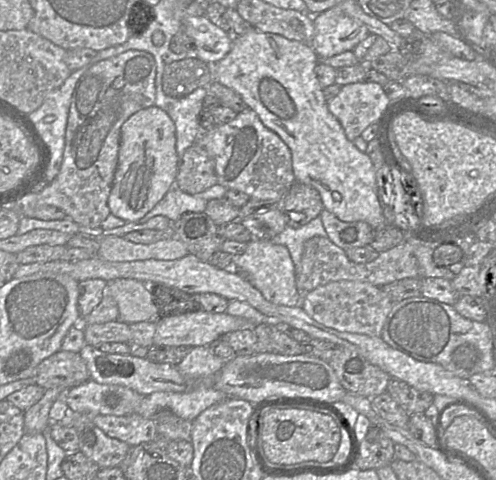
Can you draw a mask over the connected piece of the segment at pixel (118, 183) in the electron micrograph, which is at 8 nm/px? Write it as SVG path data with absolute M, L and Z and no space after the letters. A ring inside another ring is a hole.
M158 106L132 114L121 127L118 163L108 199L110 212L126 222L139 221L169 191L178 167L176 126L169 114Z

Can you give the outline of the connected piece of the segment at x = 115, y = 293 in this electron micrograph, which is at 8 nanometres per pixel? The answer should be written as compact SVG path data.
M119 278L108 282L106 294L115 299L118 305L120 322L156 322L159 312L153 303L151 287L131 278Z

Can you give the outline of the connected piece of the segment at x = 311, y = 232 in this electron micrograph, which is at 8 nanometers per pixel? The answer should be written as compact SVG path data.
M319 215L299 228L286 226L280 234L276 235L270 241L274 244L287 247L295 267L295 275L297 275L300 272L304 243L315 236L327 236Z

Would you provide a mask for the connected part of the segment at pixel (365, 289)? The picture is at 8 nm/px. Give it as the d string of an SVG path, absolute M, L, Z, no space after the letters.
M340 280L303 293L301 307L316 322L339 332L380 337L394 303L381 287L368 282Z

